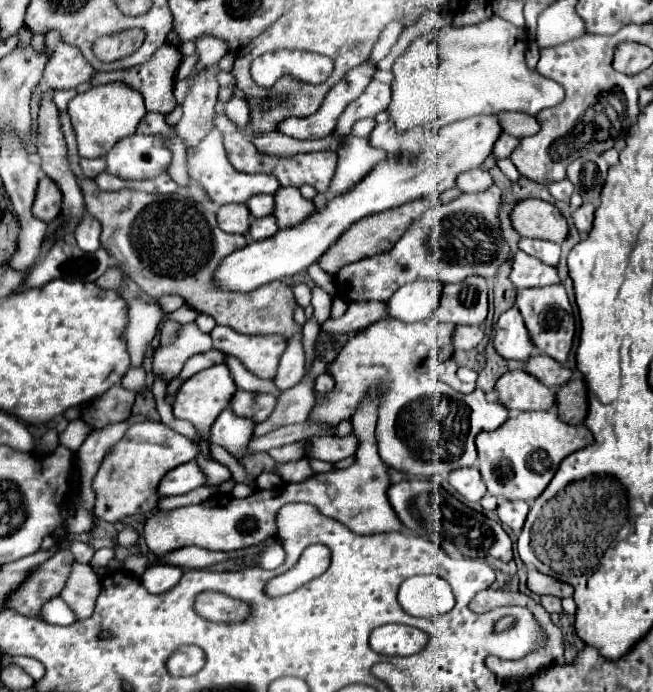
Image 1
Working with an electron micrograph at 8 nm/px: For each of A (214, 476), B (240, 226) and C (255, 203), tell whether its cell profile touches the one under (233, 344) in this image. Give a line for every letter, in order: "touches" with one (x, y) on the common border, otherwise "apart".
A: apart
B: apart
C: apart

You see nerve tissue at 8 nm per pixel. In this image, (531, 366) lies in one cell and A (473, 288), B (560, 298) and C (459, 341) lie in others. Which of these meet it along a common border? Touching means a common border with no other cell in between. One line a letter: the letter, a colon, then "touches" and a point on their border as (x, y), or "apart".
A: apart
B: touches (550, 357)
C: apart

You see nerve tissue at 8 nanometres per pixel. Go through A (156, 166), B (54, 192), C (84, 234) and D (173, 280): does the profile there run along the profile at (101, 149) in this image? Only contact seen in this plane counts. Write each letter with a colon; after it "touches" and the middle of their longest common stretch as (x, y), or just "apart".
A: touches (117, 140)
B: apart
C: apart
D: touches (74, 134)

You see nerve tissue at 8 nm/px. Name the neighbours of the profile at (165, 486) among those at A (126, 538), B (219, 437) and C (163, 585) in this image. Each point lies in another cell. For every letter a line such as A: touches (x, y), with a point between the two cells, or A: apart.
A: apart
B: apart
C: apart

